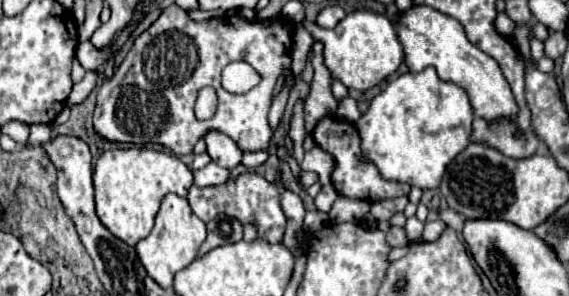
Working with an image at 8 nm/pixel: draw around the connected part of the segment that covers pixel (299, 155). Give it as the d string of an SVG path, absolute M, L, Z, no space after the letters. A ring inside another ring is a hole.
M299 101L293 109L293 119L291 119L291 133L289 137L293 139L293 157L297 163L303 161L303 139L307 137L307 131L303 127L303 101Z

